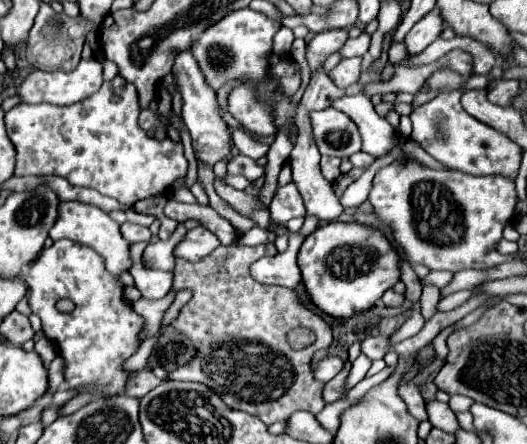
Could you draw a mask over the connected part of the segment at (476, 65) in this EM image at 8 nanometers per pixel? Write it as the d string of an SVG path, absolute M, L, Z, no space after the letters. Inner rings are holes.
M455 36L453 40L439 38L433 44L455 44L455 48L467 50L473 56L473 74L489 74L489 70L493 68L493 52L485 48L485 44L479 44L469 36Z

